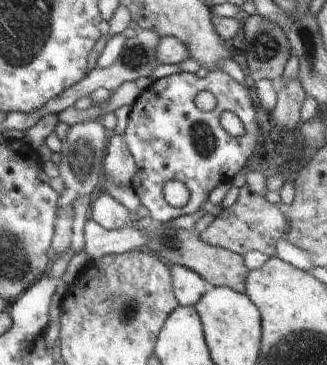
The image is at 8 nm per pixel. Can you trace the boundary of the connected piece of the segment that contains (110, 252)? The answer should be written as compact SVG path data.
M88 220L84 224L84 239L83 250L87 256L88 263L98 262L102 258L102 254L106 256L120 256L120 254L126 254L129 251L142 250L142 246L148 242L148 236L144 232L136 230L133 226L124 226L122 230L110 231L102 228L93 220Z

